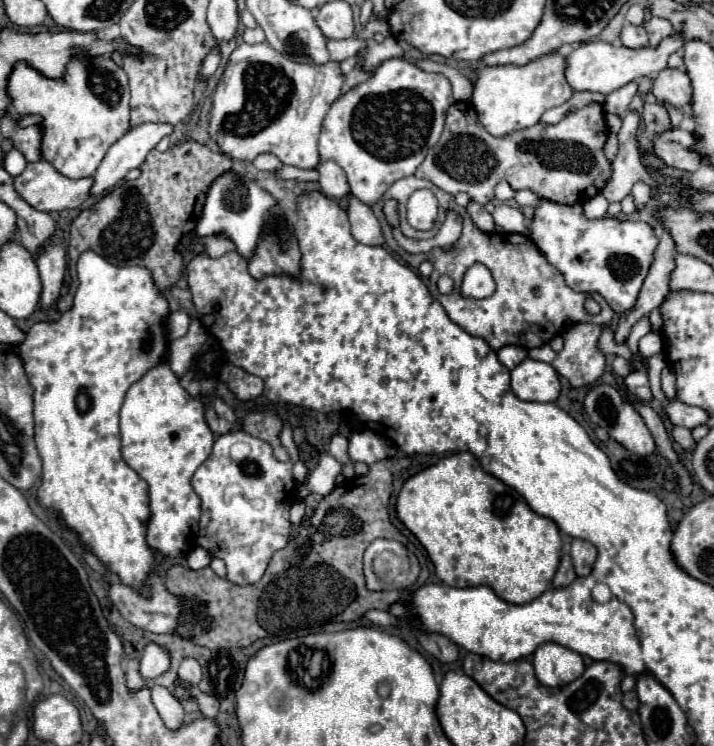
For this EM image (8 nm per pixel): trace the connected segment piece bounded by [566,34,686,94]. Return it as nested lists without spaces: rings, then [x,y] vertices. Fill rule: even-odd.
[[[672,34],[666,36],[658,46],[644,46],[644,48],[626,48],[622,44],[608,44],[602,40],[592,40],[592,42],[584,42],[580,44],[580,48],[572,50],[566,60],[566,80],[572,86],[572,90],[582,92],[582,90],[590,90],[590,92],[600,92],[600,94],[610,94],[618,88],[622,88],[624,84],[642,78],[642,76],[650,76],[652,72],[660,72],[668,66],[668,56],[674,52],[680,52],[686,44],[686,38],[682,34]]]

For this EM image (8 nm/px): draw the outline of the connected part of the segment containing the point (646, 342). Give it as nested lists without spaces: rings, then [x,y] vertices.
[[[654,332],[646,334],[644,338],[640,338],[638,348],[640,348],[640,354],[644,358],[650,358],[650,356],[662,352],[662,338],[660,338],[660,334],[654,334]]]

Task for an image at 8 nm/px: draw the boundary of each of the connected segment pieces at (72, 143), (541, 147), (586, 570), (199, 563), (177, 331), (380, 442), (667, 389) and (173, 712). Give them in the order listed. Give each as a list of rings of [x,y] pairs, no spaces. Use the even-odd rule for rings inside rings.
[[[74,56],[66,68],[66,76],[62,80],[44,78],[38,70],[30,68],[26,62],[16,64],[14,72],[8,80],[8,92],[12,96],[12,108],[18,114],[38,114],[42,116],[42,158],[50,162],[60,174],[66,178],[84,178],[92,176],[106,156],[108,148],[128,132],[130,128],[130,90],[128,76],[112,58],[88,58]]]
[[[452,104],[446,116],[446,126],[440,136],[440,144],[436,144],[424,162],[416,168],[418,178],[430,180],[438,188],[442,188],[448,194],[466,192],[474,202],[488,204],[494,196],[494,186],[500,180],[506,180],[514,190],[532,190],[540,198],[558,202],[558,204],[582,204],[590,196],[596,196],[606,180],[610,178],[610,162],[604,156],[604,142],[608,138],[608,130],[604,124],[604,110],[598,108],[598,104],[580,108],[578,112],[572,112],[558,124],[536,124],[532,128],[516,130],[508,136],[496,138],[492,136],[476,118],[476,112],[468,104]]]
[[[574,538],[570,556],[572,556],[572,562],[574,562],[578,576],[588,576],[592,572],[592,564],[596,562],[596,548],[592,544]]]
[[[198,546],[192,548],[190,554],[186,556],[186,562],[190,568],[206,568],[210,564],[210,560],[212,560],[212,556],[204,548],[198,548]]]
[[[176,310],[176,312],[170,312],[168,316],[168,336],[170,338],[182,338],[188,330],[188,324],[190,324],[190,316],[182,310]]]
[[[358,430],[350,436],[348,454],[354,462],[378,462],[384,458],[390,458],[396,454],[396,448],[382,436],[370,432],[370,430]]]
[[[670,368],[662,370],[662,390],[668,398],[676,398],[674,396],[674,374],[670,372]]]
[[[152,686],[152,704],[156,706],[162,722],[170,730],[178,730],[184,724],[184,706],[166,686]]]

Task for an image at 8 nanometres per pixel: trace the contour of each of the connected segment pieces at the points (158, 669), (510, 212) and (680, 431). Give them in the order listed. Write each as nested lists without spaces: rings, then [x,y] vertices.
[[[148,642],[140,654],[140,674],[144,679],[157,678],[170,667],[170,654],[160,644]]]
[[[498,204],[492,212],[492,218],[496,226],[500,226],[504,232],[518,232],[518,234],[528,234],[526,228],[526,218],[520,214],[516,206],[508,204]]]
[[[674,426],[672,428],[672,438],[684,448],[684,450],[688,450],[688,452],[692,452],[694,450],[694,446],[696,446],[696,442],[692,440],[692,436],[690,436],[690,430],[688,428],[680,428],[680,426]]]

